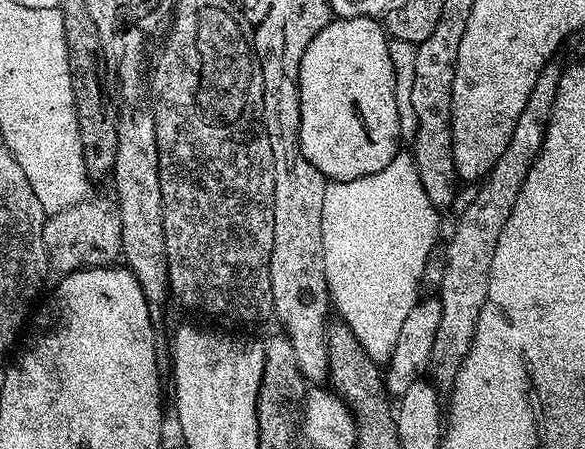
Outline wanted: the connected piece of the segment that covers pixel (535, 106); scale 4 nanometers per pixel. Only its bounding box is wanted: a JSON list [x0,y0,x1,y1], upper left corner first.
[428,61,564,388]

